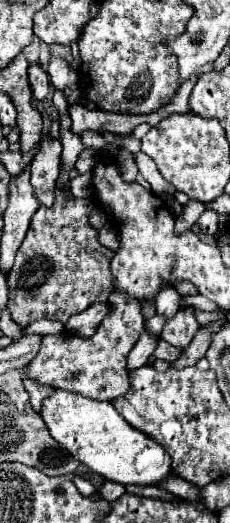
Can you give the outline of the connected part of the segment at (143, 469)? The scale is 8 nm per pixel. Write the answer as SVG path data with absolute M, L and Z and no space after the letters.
M57 390L43 402L41 416L51 436L65 450L69 450L73 458L111 482L159 486L173 474L167 450L159 442L155 442L155 438L149 438L147 434L141 434L141 430L129 426L121 418L121 414L117 414L111 402L89 400L75 392Z

